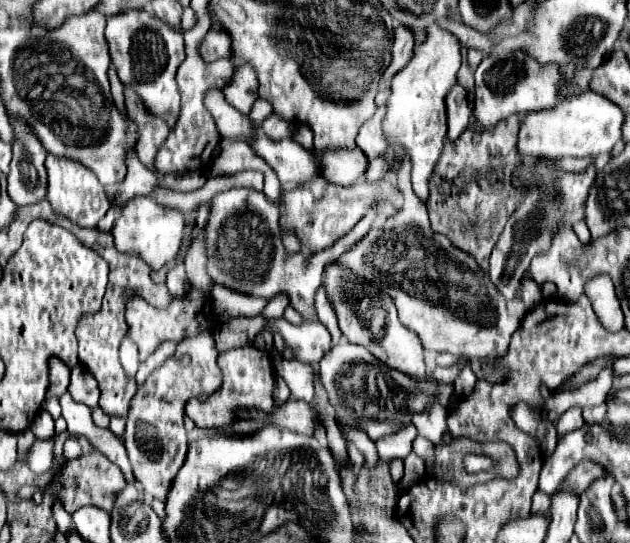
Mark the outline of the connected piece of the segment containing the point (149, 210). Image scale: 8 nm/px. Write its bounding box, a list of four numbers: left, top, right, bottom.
[111,197,185,271]

